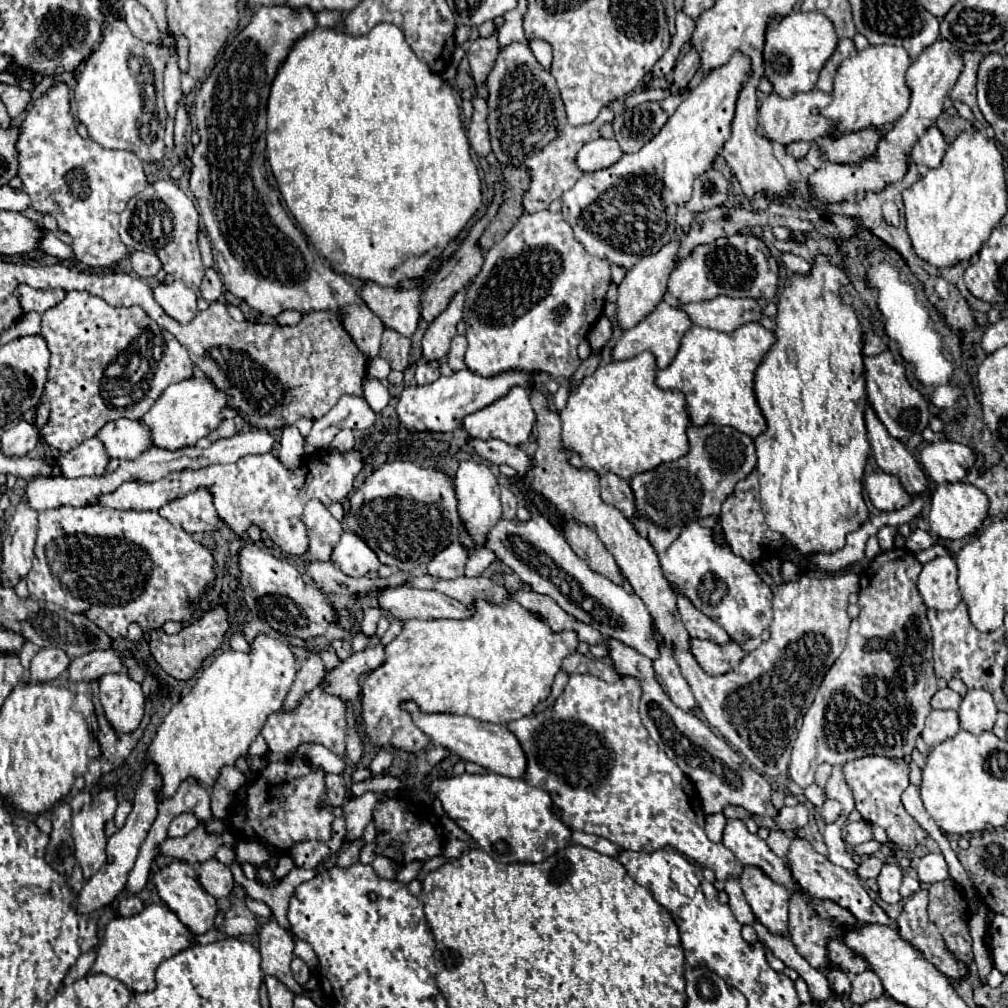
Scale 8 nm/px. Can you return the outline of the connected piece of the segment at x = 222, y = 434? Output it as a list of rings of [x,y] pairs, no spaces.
[[[228,418],[228,420],[224,420],[216,430],[212,430],[212,434],[208,434],[208,438],[210,438],[212,442],[216,442],[216,440],[220,440],[220,438],[232,438],[232,436],[236,436],[236,434],[238,434],[236,424],[234,424],[232,418]]]

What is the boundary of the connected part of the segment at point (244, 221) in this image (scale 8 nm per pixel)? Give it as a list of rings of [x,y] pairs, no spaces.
[[[286,4],[260,6],[256,8],[250,24],[226,46],[222,60],[214,66],[208,80],[202,84],[194,100],[196,128],[200,134],[200,144],[194,148],[190,160],[190,190],[200,204],[200,216],[204,220],[206,232],[210,236],[212,248],[216,250],[216,264],[222,282],[226,288],[242,298],[254,310],[278,316],[284,310],[342,310],[344,328],[360,348],[360,352],[372,362],[380,356],[382,342],[382,320],[372,314],[366,304],[358,298],[358,292],[348,284],[340,274],[332,272],[330,266],[324,266],[320,256],[308,248],[306,236],[294,226],[290,216],[280,204],[276,192],[268,190],[268,172],[266,172],[266,102],[270,94],[272,78],[280,62],[288,56],[290,46],[304,36],[308,30],[316,28],[316,14],[310,8],[292,8]]]

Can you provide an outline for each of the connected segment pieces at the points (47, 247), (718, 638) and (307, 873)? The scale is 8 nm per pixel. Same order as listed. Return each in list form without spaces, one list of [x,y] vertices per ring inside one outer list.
[[[46,232],[44,238],[40,240],[40,250],[44,250],[46,254],[58,258],[58,260],[72,260],[72,248],[68,244],[64,244],[62,240],[58,240],[52,232]]]
[[[678,596],[678,612],[680,612],[680,618],[692,638],[708,638],[720,646],[730,642],[728,632],[722,626],[716,626],[716,622],[712,622],[700,610],[696,610],[688,598]]]
[[[322,860],[322,862],[320,862],[316,868],[312,868],[312,870],[294,868],[294,870],[292,870],[282,882],[278,882],[278,884],[262,884],[262,882],[258,882],[258,880],[248,880],[248,878],[242,874],[242,868],[240,868],[236,862],[232,864],[232,874],[234,874],[236,884],[240,884],[240,886],[246,890],[246,894],[248,894],[250,898],[268,904],[270,910],[272,910],[272,914],[276,916],[278,924],[280,924],[284,930],[290,932],[290,924],[288,924],[288,920],[286,920],[288,900],[290,900],[290,896],[292,896],[292,892],[294,892],[296,886],[300,886],[300,884],[306,882],[306,880],[312,880],[312,878],[316,876],[316,872],[320,872],[320,870],[324,868],[324,862],[326,862],[326,860]]]

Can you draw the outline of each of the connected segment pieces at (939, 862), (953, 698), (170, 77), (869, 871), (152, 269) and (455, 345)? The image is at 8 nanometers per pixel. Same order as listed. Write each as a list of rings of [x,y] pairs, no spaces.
[[[938,852],[938,854],[926,854],[918,868],[918,878],[924,882],[924,884],[934,884],[934,882],[942,882],[948,878],[948,866],[946,866],[946,860],[944,856]]]
[[[950,688],[938,690],[938,692],[932,696],[932,708],[940,708],[940,710],[958,710],[960,702],[962,702],[962,696],[956,694],[956,692],[950,690]]]
[[[174,54],[164,72],[164,100],[166,100],[166,112],[170,114],[170,118],[174,118],[178,102],[182,98],[184,98],[184,94],[180,88],[180,68],[178,68],[176,54]]]
[[[864,856],[864,860],[858,864],[856,868],[856,876],[862,878],[862,880],[868,880],[868,878],[876,878],[880,868],[882,868],[882,860],[874,858],[874,856]]]
[[[132,252],[130,260],[132,260],[132,270],[140,278],[154,278],[158,274],[158,270],[162,268],[162,262],[160,262],[160,258],[156,258],[156,254]]]
[[[454,336],[448,352],[448,366],[452,370],[464,368],[464,354],[466,354],[466,336]]]

